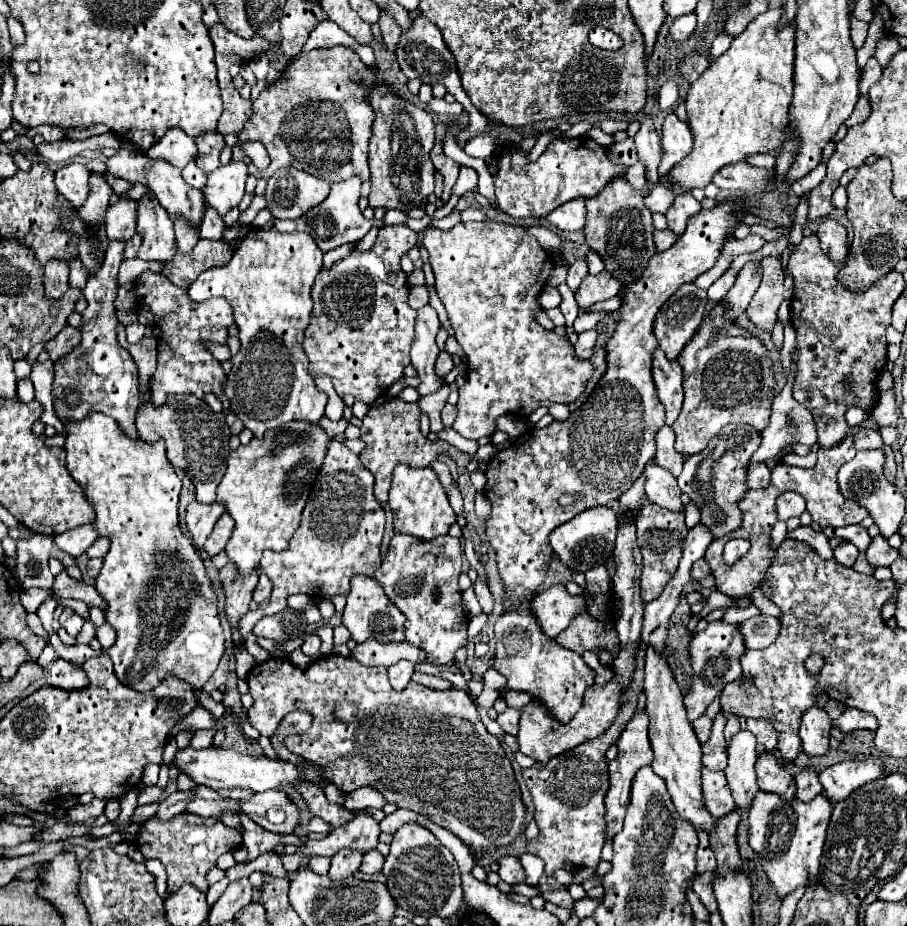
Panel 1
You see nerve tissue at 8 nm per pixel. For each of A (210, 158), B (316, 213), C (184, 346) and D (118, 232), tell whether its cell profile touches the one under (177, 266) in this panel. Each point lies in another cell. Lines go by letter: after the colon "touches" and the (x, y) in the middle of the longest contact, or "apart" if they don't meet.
A: apart
B: apart
C: touches (172, 282)
D: apart

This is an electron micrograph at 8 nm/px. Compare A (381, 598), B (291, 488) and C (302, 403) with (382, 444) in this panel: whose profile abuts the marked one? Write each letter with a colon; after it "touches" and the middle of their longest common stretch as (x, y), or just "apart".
A: apart
B: apart
C: apart

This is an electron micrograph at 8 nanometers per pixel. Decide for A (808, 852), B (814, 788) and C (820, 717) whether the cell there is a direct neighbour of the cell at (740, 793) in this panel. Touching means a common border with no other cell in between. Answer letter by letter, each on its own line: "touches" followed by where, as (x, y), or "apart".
A: touches (752, 798)
B: apart
C: apart

